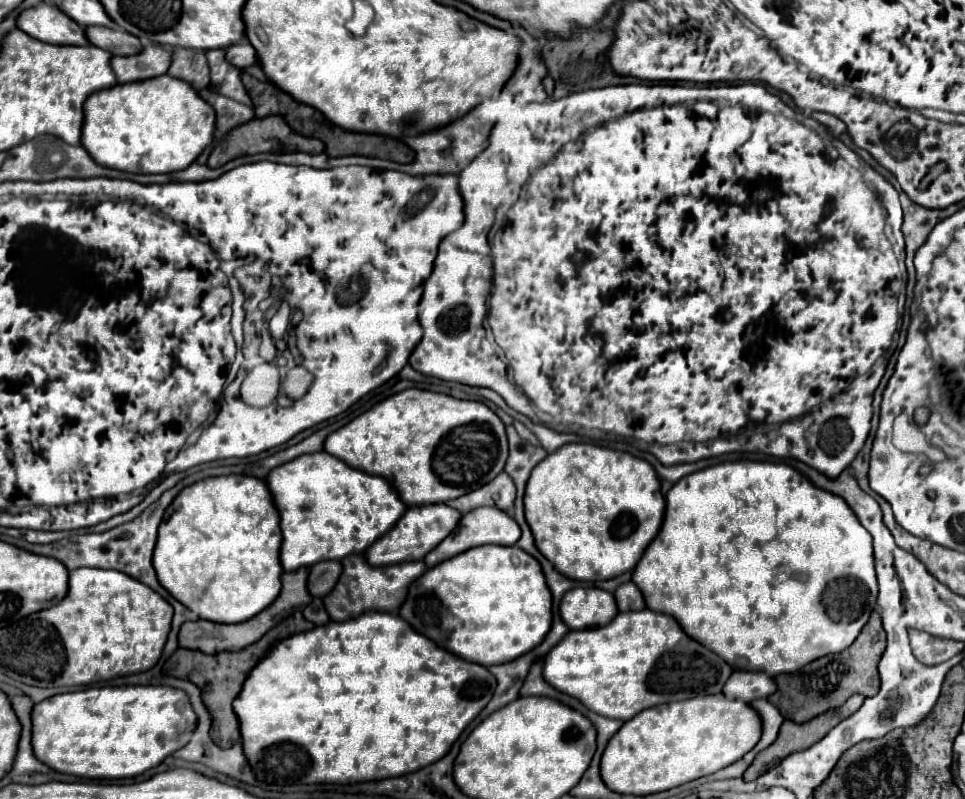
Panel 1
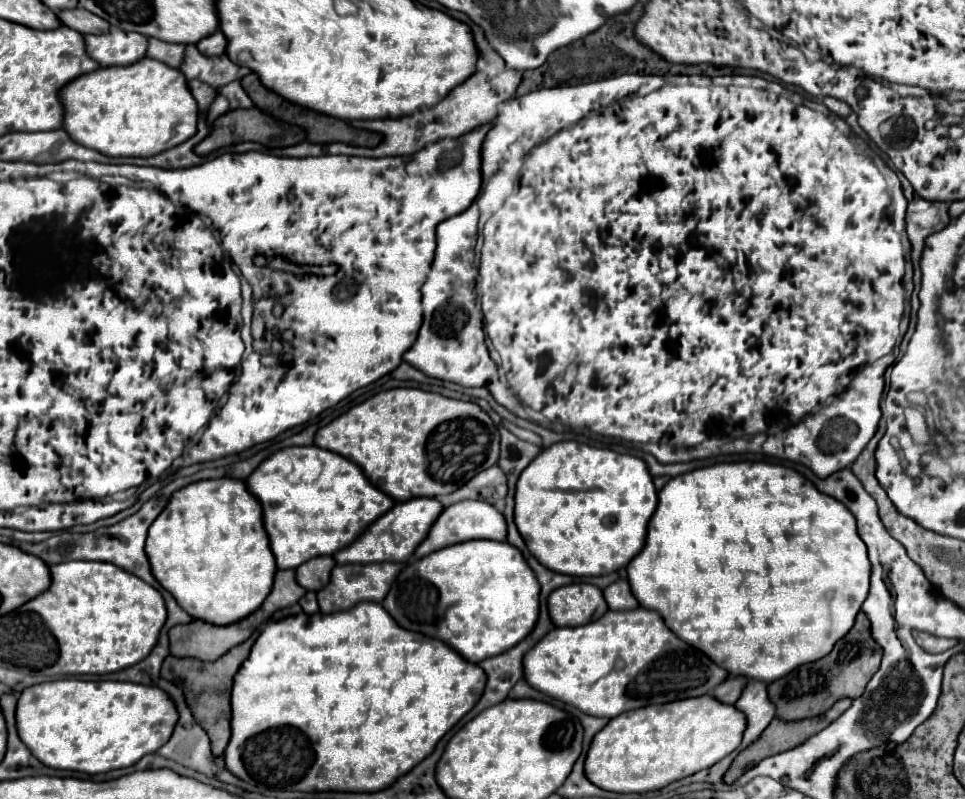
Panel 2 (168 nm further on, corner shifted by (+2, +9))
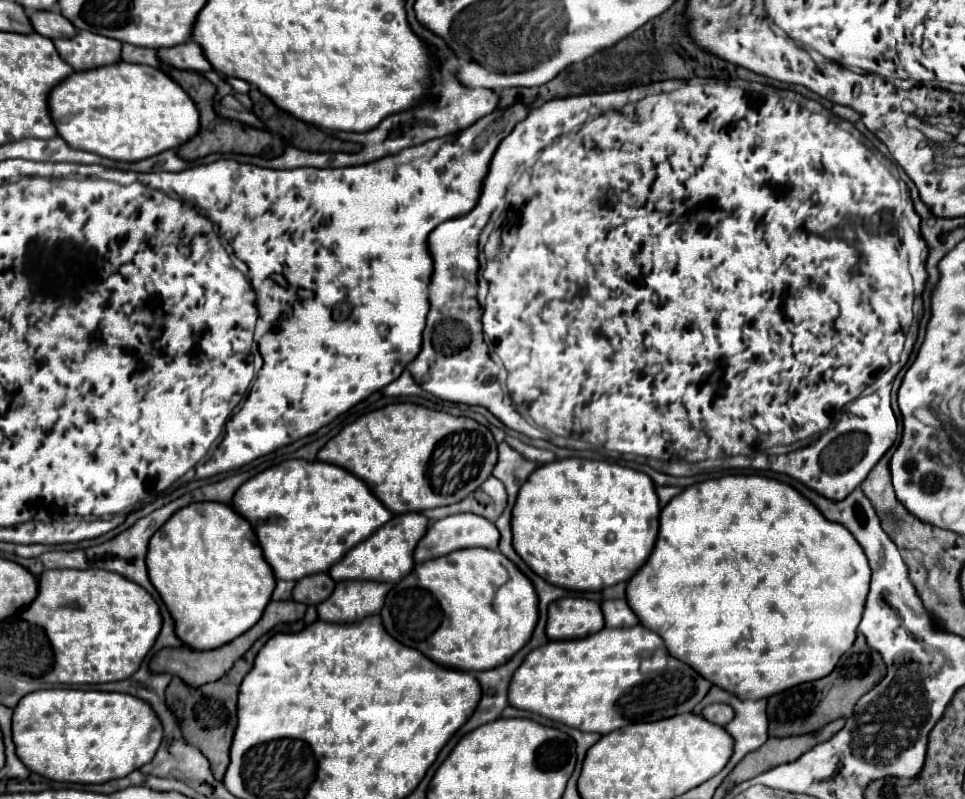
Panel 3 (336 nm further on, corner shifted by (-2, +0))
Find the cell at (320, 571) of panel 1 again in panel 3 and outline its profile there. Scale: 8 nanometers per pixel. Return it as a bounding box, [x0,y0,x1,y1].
[293,573,335,605]

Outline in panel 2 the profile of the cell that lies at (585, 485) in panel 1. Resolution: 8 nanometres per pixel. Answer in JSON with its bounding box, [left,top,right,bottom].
[515,442,657,576]

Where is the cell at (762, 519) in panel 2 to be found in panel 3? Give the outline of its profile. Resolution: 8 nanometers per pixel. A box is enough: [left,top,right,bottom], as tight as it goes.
[627,475,869,699]

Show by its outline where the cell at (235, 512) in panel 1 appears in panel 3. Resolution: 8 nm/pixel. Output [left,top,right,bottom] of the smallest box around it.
[147,501,275,649]

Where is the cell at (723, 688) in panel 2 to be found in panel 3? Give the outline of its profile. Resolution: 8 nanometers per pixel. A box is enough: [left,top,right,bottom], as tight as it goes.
[701,703,733,725]

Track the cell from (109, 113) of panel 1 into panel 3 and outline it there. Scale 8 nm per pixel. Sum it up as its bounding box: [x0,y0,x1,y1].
[49,61,199,163]

